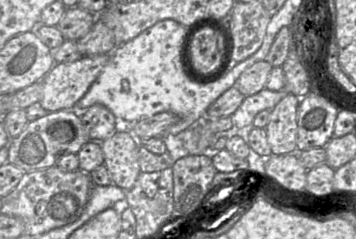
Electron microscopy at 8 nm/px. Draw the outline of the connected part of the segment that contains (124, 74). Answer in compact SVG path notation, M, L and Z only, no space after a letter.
M164 19L147 28L133 39L118 45L109 54L109 60L89 90L80 99L77 109L83 111L94 104L107 107L117 119L124 124L133 124L138 120L160 112L171 112L179 117L179 121L170 126L166 134L177 135L191 124L205 116L208 107L226 90L235 85L239 76L250 67L249 61L238 66L232 65L224 75L214 80L202 81L195 78L188 70L183 54L183 45L187 26L173 19Z

